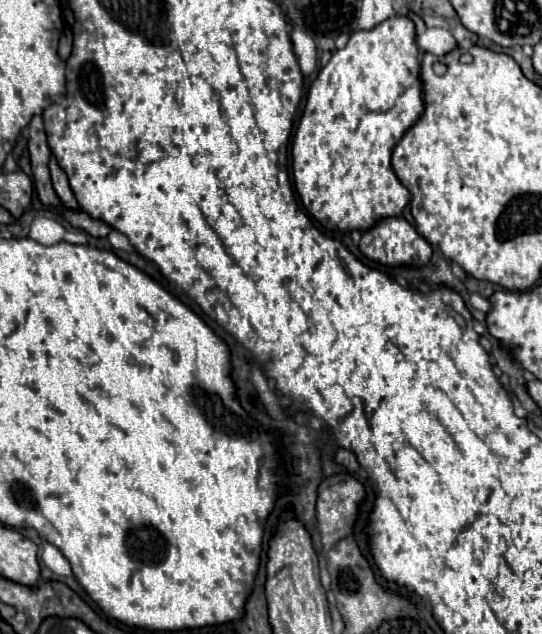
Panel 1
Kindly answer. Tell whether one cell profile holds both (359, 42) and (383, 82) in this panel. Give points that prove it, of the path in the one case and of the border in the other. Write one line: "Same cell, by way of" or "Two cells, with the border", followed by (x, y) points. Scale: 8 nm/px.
Same cell, by way of (369, 57)

